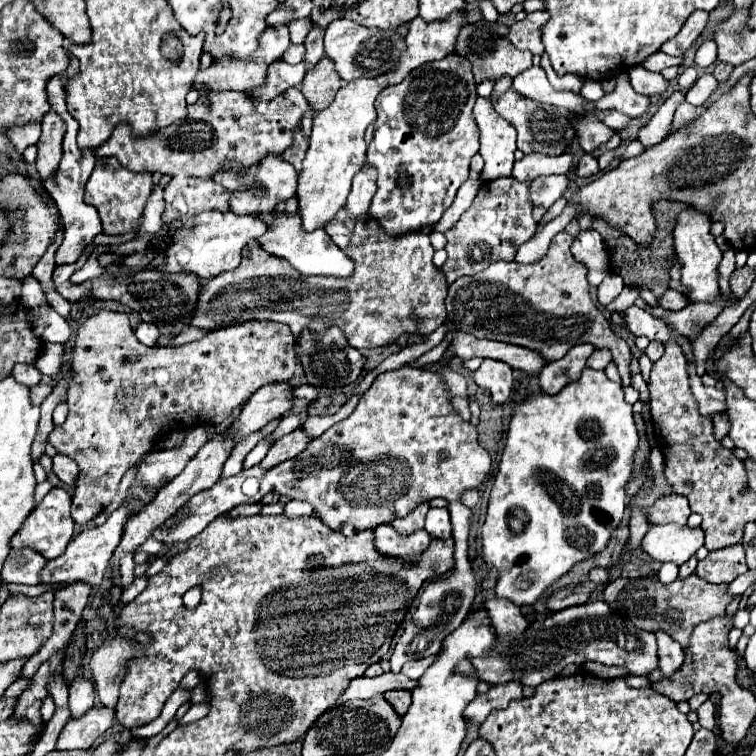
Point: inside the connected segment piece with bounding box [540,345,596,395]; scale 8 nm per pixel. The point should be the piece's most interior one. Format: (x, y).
(554, 376)

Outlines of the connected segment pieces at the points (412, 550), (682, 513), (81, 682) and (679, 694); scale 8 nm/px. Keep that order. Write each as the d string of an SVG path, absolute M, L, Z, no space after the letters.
M382 523L374 529L376 535L376 549L388 557L398 557L398 559L416 559L420 557L428 543L430 543L430 535L426 529L418 529L410 535L402 535L396 529L392 529L392 525Z
M670 493L670 495L662 495L648 509L648 523L654 523L654 525L666 525L666 523L686 525L690 513L692 511L690 511L686 497Z
M76 677L70 685L70 711L74 717L80 717L86 709L94 705L94 683L84 677Z
M714 617L710 621L704 621L700 627L696 625L690 641L688 641L688 649L684 653L688 653L688 665L682 667L672 675L672 677L664 677L662 681L654 681L652 687L656 693L666 695L668 699L680 703L680 701L688 701L690 697L698 695L698 693L724 693L728 689L732 689L736 685L736 671L738 671L738 655L728 647L728 633L732 629L732 617Z

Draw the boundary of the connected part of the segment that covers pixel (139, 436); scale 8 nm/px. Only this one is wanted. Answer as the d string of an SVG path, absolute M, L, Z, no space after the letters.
M102 309L96 315L92 315L88 321L78 325L78 333L74 337L74 343L76 345L74 345L74 349L70 353L70 361L72 361L72 369L74 369L74 379L72 379L70 389L68 389L68 409L70 409L70 413L68 413L66 423L56 427L48 435L48 441L56 447L58 453L66 453L68 457L72 457L78 463L80 473L78 473L78 477L74 481L74 491L72 491L72 519L78 525L86 525L94 515L104 511L104 507L116 495L120 479L124 477L124 473L132 465L136 465L138 459L156 445L156 441L160 441L166 433L170 433L170 429L174 429L176 425L182 425L184 415L186 415L186 423L192 423L192 425L220 425L256 389L260 389L266 383L288 381L294 375L294 369L296 369L296 353L294 353L296 341L294 341L294 335L290 333L290 327L282 325L282 323L270 323L270 321L250 321L250 323L240 323L240 325L234 325L234 327L224 327L224 329L218 329L214 333L206 333L200 341L194 341L194 343L188 343L188 345L180 345L180 347L146 347L134 337L134 331L132 331L132 327L128 323L128 315L126 313L112 313L112 311Z

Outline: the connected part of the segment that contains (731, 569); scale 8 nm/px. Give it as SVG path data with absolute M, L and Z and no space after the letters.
M734 545L718 551L710 551L704 561L698 563L696 575L708 583L732 583L738 575L746 573L744 547Z

